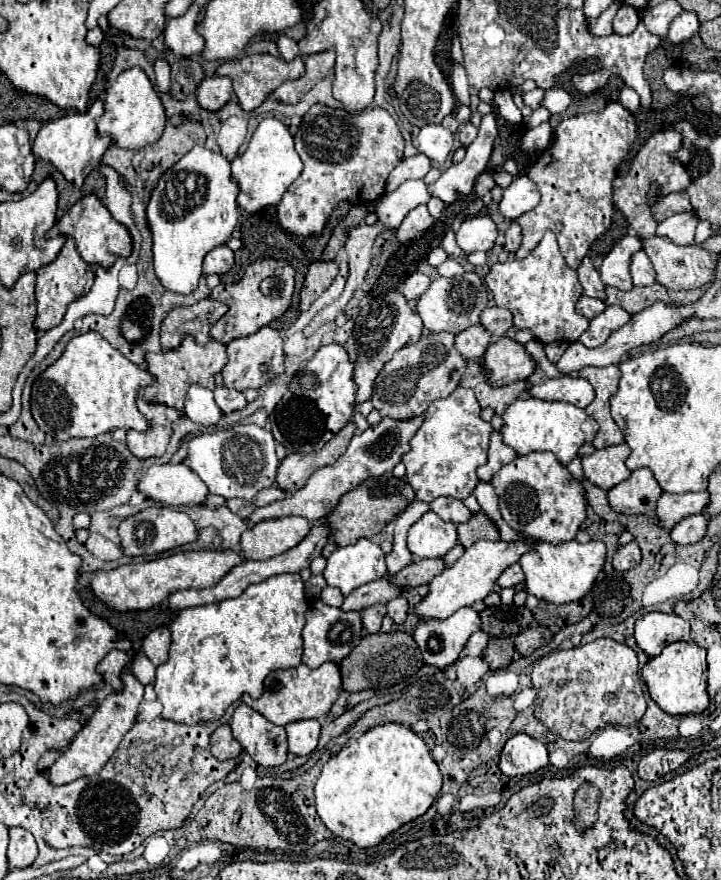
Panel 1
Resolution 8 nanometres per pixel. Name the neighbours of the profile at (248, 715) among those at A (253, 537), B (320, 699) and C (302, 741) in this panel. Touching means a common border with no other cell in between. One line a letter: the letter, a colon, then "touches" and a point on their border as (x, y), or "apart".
A: apart
B: touches (262, 715)
C: touches (287, 739)

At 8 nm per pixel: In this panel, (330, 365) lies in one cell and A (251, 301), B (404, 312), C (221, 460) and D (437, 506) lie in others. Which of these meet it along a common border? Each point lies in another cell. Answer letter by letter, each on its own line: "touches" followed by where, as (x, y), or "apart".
A: apart
B: touches (352, 374)
C: touches (272, 434)
D: apart

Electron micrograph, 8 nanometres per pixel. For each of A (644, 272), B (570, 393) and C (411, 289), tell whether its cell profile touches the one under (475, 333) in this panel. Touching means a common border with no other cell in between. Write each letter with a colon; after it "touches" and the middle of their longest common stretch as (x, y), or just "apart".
A: apart
B: apart
C: apart

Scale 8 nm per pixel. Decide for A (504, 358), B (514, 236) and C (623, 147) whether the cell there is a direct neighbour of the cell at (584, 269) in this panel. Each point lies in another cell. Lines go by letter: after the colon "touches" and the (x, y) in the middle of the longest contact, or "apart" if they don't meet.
A: apart
B: apart
C: touches (582, 259)

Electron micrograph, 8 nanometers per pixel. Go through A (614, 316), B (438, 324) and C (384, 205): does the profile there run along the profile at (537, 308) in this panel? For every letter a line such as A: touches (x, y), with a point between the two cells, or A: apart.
A: touches (585, 330)
B: touches (487, 288)
C: apart

